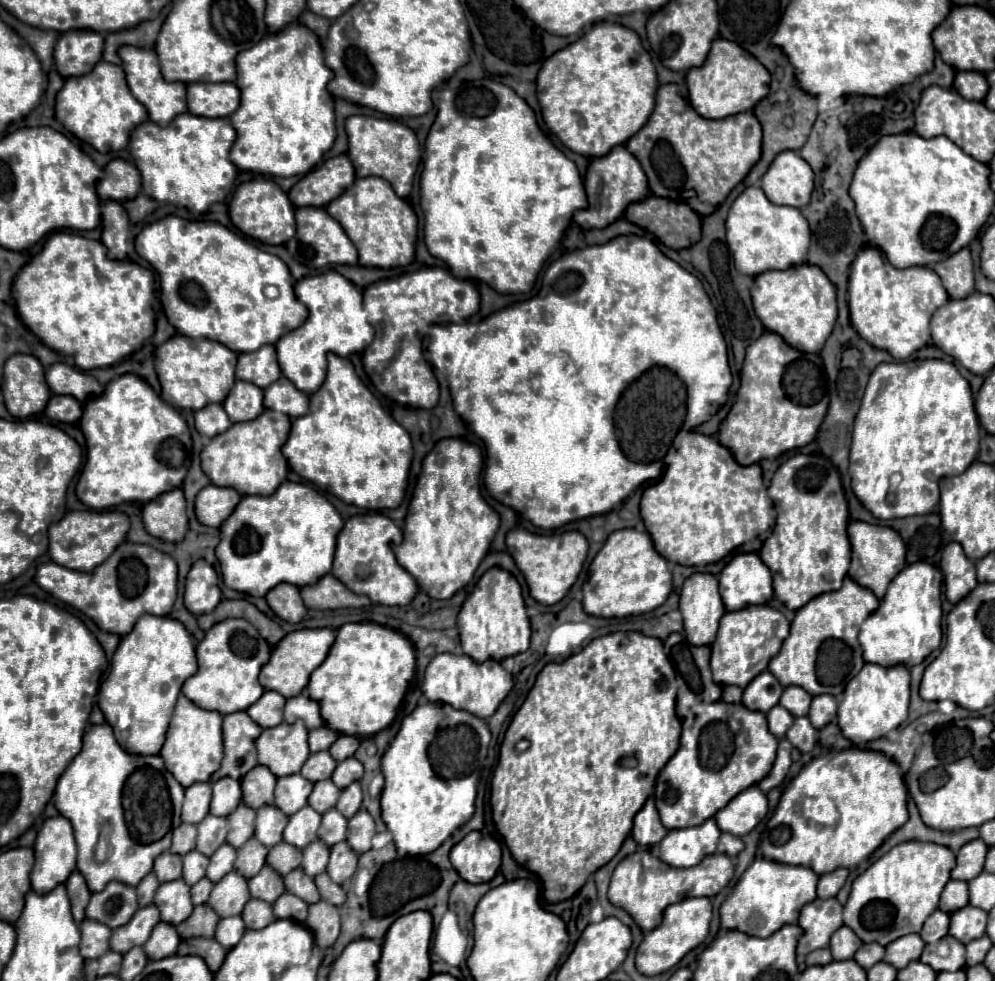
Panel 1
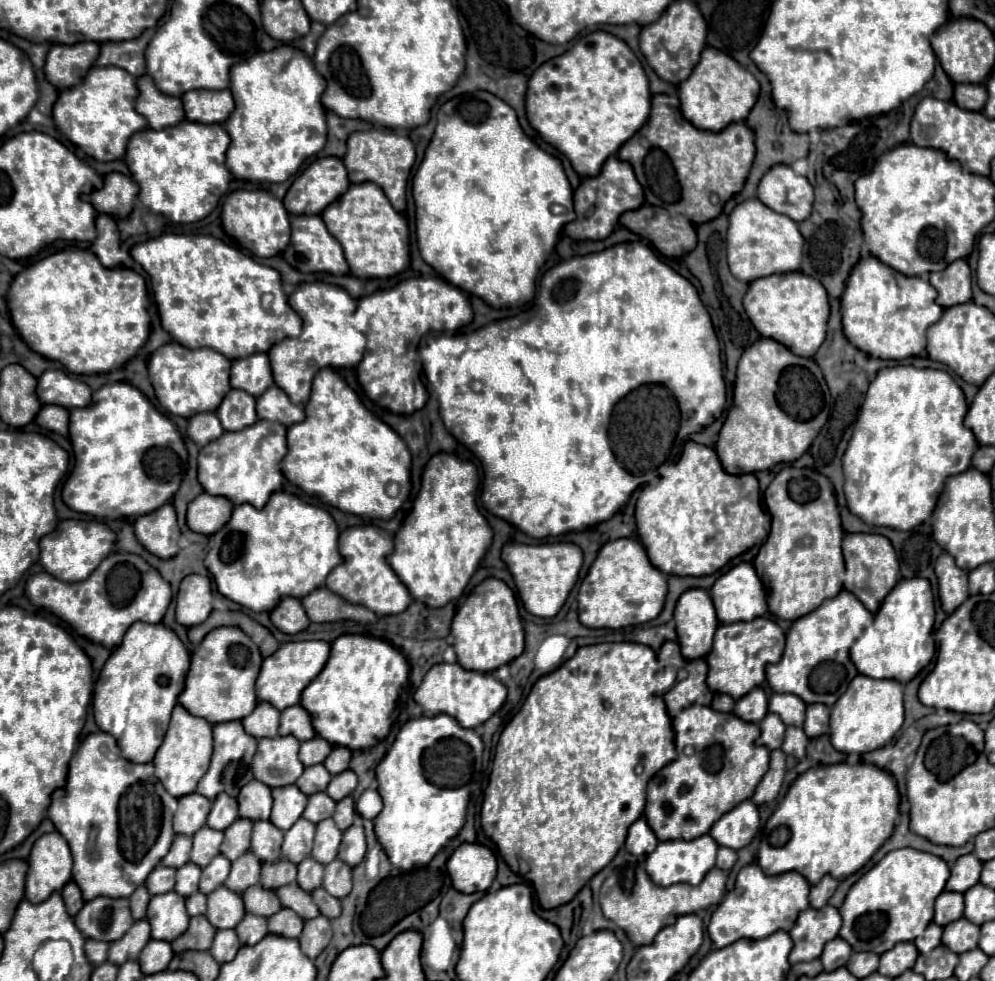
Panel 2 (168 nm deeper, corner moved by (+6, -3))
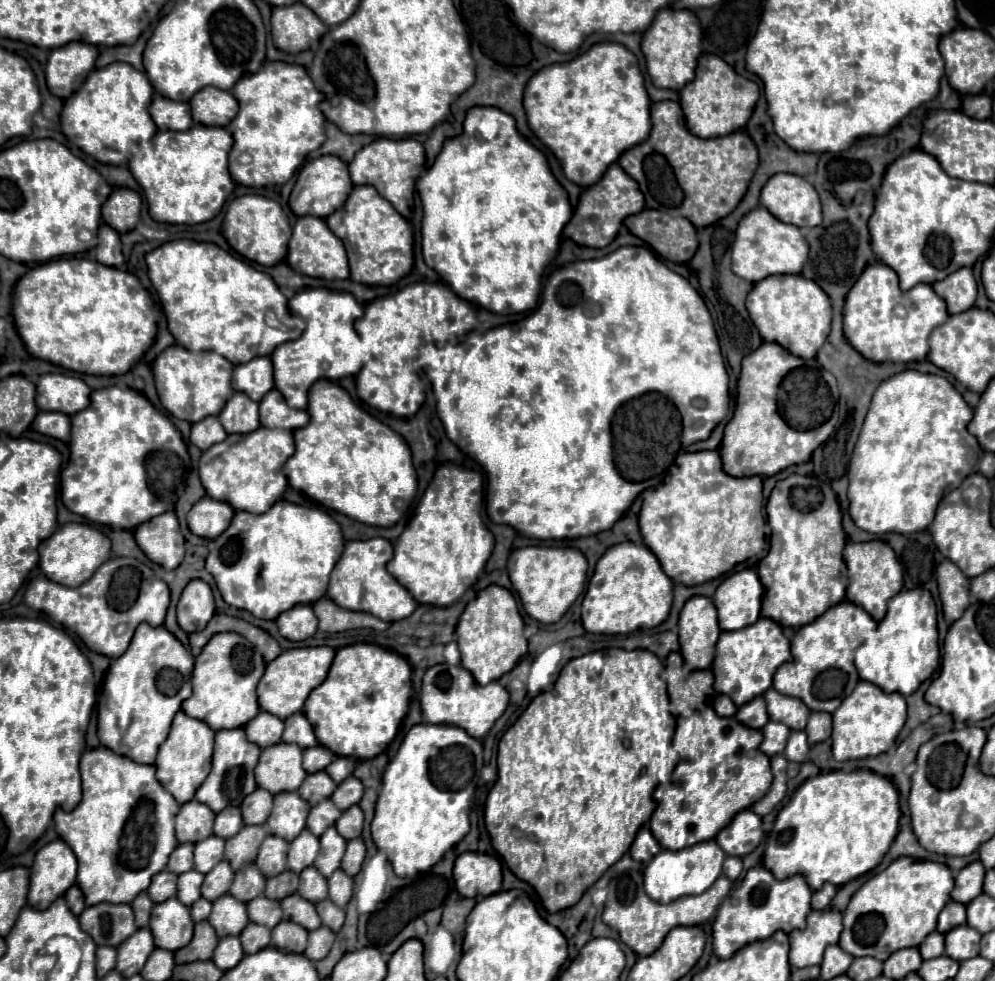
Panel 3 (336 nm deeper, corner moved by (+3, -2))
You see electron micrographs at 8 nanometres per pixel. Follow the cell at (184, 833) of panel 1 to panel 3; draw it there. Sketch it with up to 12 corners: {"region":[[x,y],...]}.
{"region":[[178,844],[168,872],[182,874],[194,868],[194,844]]}

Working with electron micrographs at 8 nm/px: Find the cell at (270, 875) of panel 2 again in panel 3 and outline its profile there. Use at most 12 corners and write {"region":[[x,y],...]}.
{"region":[[286,870],[266,882],[270,900],[298,892],[298,874]]}

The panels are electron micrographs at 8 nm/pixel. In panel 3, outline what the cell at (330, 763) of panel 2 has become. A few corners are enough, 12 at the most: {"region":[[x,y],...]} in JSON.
{"region":[[344,756],[332,760],[326,774],[340,784],[356,768],[356,760]]}

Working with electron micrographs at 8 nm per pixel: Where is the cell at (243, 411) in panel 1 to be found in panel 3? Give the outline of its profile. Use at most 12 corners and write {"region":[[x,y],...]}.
{"region":[[240,392],[218,418],[228,434],[260,426],[258,404]]}

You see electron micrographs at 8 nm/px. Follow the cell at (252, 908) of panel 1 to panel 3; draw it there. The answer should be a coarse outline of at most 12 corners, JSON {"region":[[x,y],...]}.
{"region":[[250,922],[240,934],[246,954],[270,946],[270,930]]}

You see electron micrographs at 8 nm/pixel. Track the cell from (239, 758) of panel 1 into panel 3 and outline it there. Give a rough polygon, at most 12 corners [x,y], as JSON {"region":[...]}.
{"region":[[245,730],[216,732],[196,800],[212,812],[256,790],[261,748]]}

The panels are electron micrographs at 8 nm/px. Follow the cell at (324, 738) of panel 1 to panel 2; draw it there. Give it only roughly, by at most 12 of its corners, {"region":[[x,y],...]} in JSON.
{"region":[[323,737],[301,743],[305,767],[323,763],[331,745]]}

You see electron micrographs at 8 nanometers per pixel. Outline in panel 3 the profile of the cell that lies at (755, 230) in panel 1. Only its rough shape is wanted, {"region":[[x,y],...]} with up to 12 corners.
{"region":[[766,208],[736,230],[732,272],[748,282],[800,274],[808,242]]}

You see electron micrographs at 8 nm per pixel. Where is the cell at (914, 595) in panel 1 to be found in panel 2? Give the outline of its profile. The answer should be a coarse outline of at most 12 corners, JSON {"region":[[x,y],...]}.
{"region":[[901,579],[851,647],[859,673],[911,681],[935,655],[927,579]]}

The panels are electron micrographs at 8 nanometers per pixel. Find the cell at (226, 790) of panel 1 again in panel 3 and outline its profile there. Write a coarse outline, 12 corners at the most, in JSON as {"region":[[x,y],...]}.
{"region":[[240,808],[216,814],[214,834],[230,838],[244,826]]}

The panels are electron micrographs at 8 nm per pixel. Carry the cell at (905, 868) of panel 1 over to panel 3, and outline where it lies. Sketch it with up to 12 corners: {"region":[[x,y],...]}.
{"region":[[894,860],[852,896],[840,948],[884,962],[950,902],[944,864]]}

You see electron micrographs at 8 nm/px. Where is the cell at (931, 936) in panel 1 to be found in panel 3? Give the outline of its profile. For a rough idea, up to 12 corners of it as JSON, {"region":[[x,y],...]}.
{"region":[[928,934],[918,946],[924,960],[944,954],[944,934]]}

